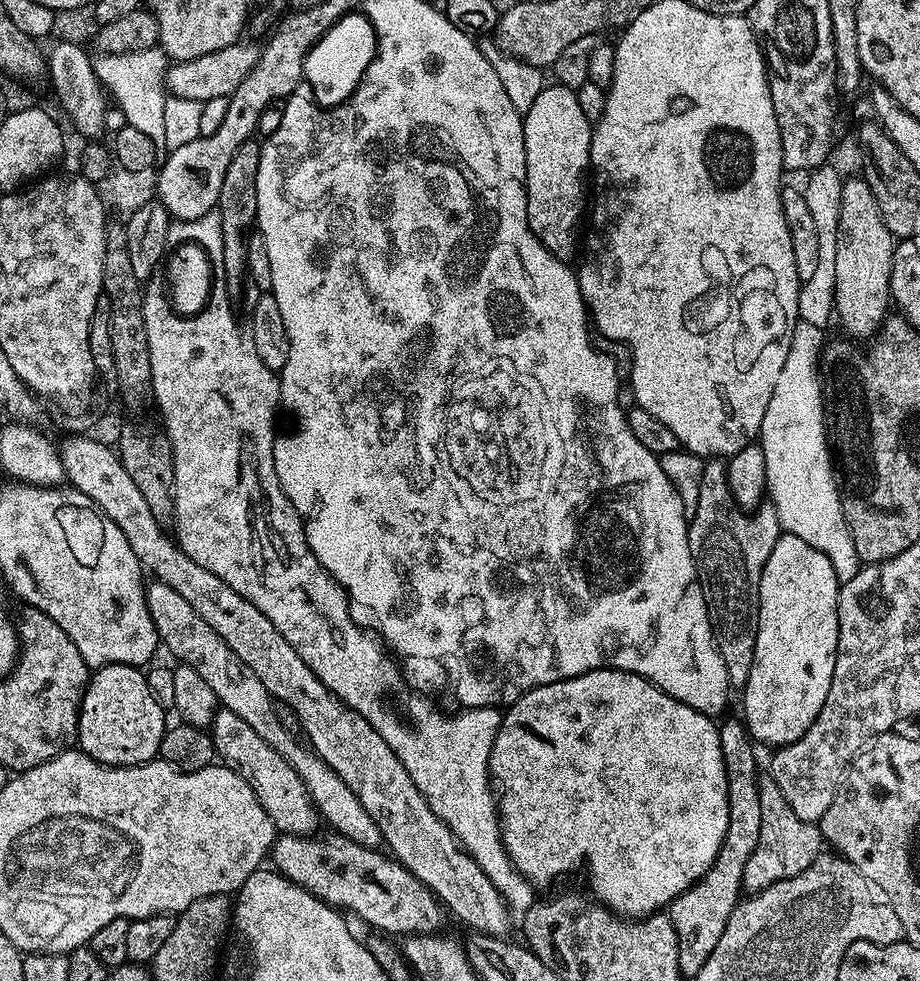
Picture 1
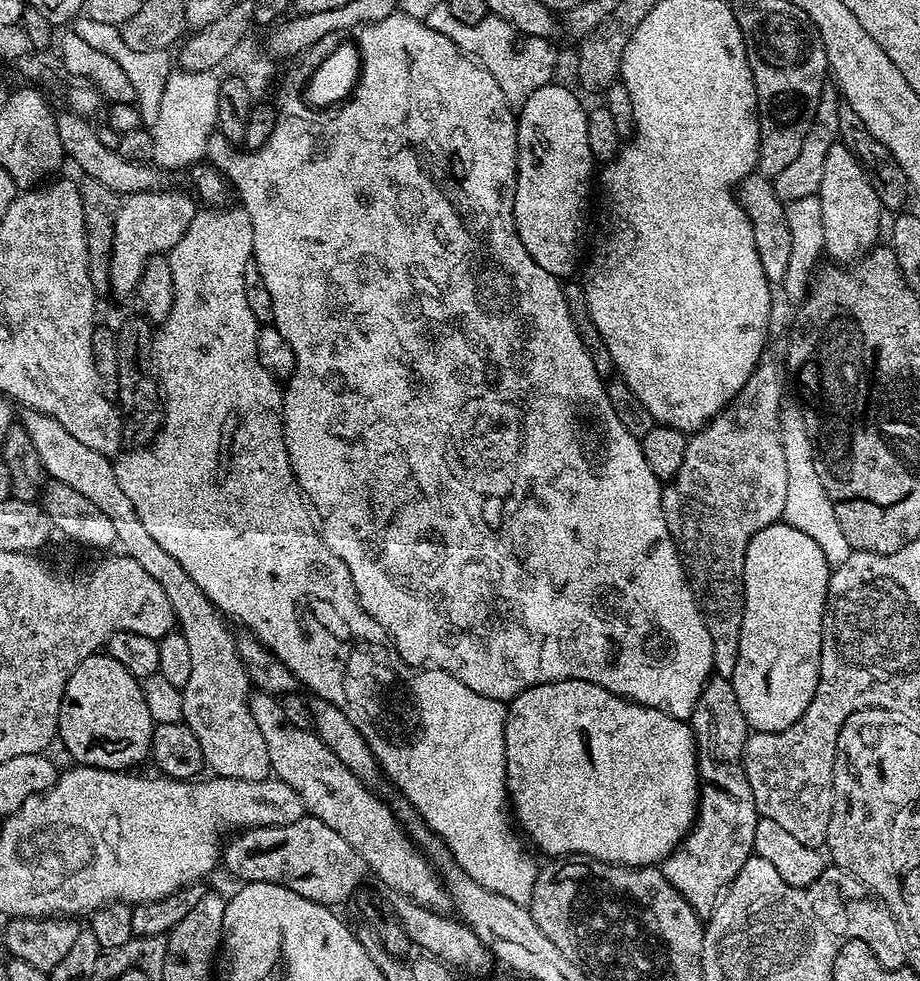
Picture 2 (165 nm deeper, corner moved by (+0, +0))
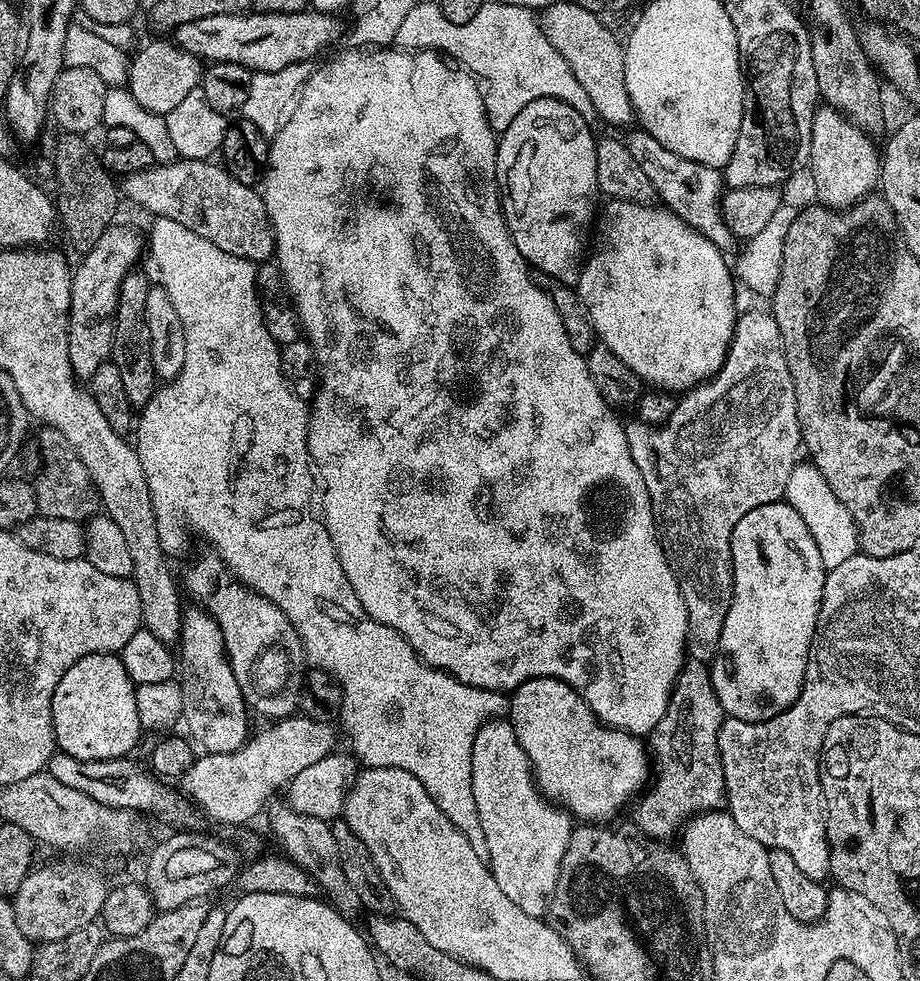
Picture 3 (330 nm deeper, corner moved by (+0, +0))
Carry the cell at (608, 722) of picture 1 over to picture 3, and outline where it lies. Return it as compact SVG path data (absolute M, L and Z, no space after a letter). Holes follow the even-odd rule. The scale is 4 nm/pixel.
M535 676L533 680L522 682L522 686L511 693L507 719L530 762L532 777L541 794L577 821L593 824L615 821L619 817L616 815L624 807L625 811L633 803L637 793L649 783L650 760L646 755L645 741L630 732L609 728L602 723L592 713L588 703L570 685L558 678Z

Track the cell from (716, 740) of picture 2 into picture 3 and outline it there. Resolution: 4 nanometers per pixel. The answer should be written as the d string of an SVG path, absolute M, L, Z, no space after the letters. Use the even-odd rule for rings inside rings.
M685 659L674 682L666 714L662 714L662 722L658 722L650 733L650 764L655 772L654 779L630 808L631 823L652 840L671 841L671 836L673 839L693 816L717 811L725 803L724 775L718 754L718 730L724 719L718 694L714 694L709 665L703 660Z

